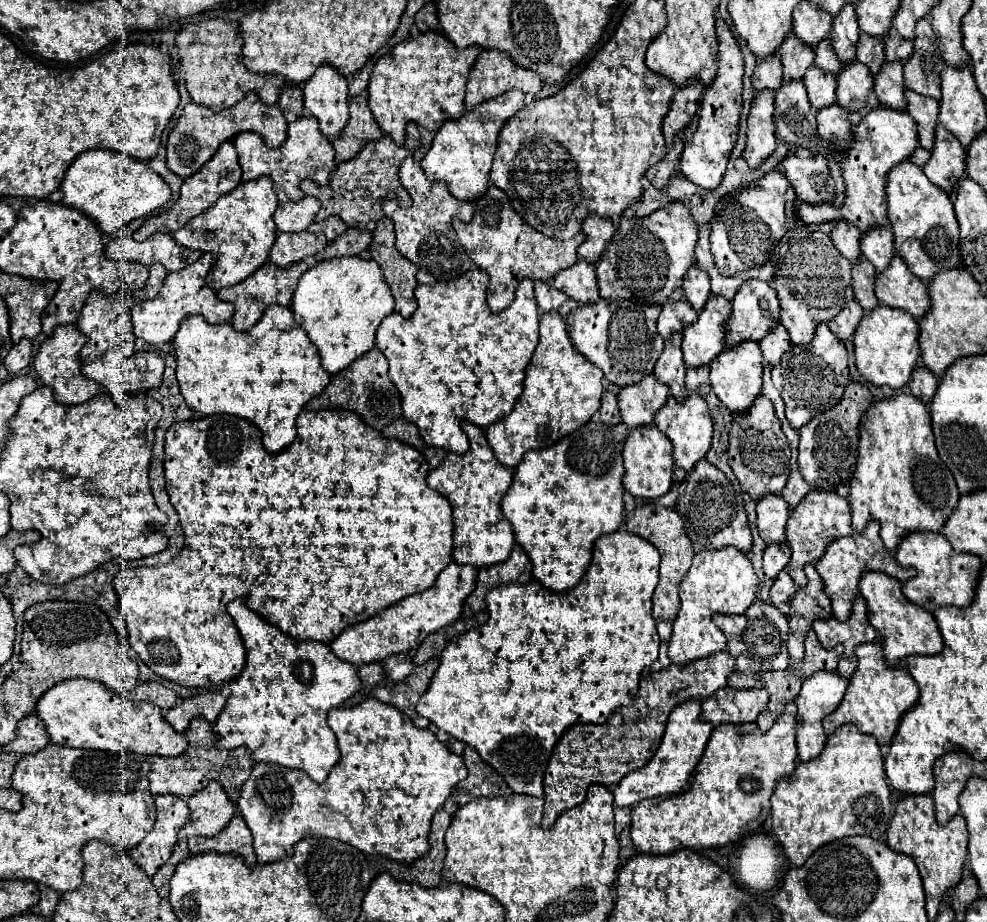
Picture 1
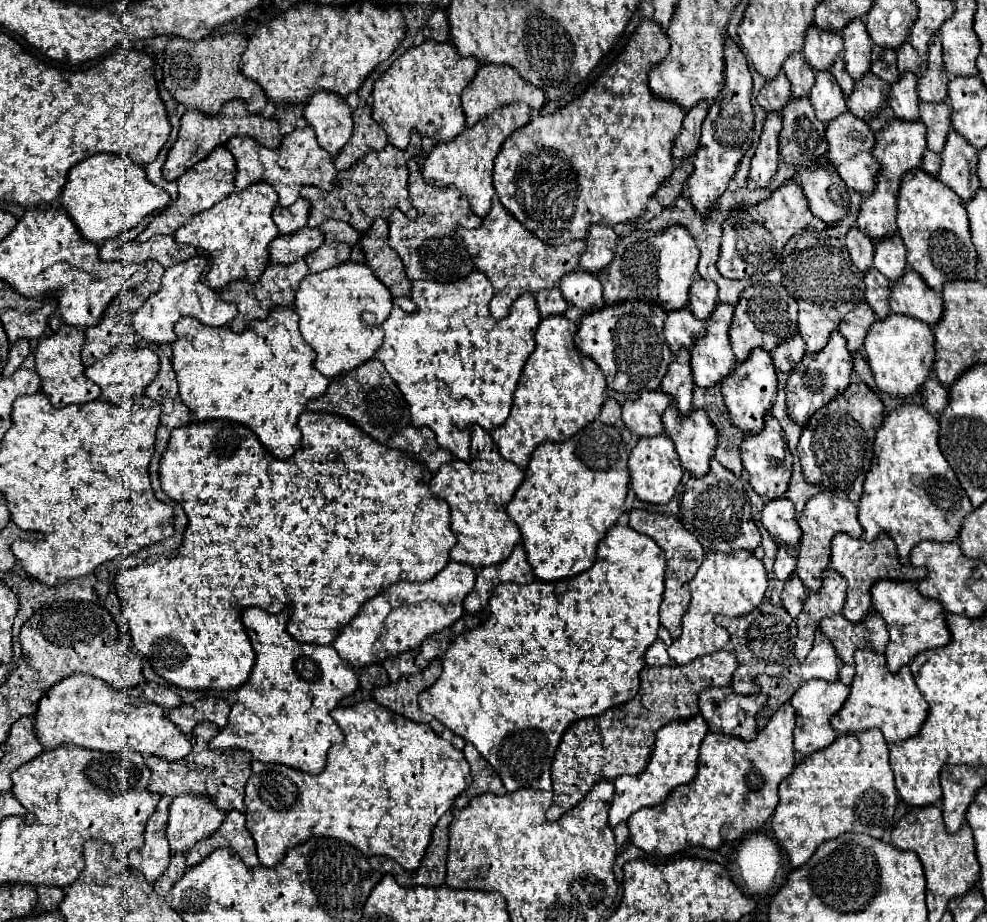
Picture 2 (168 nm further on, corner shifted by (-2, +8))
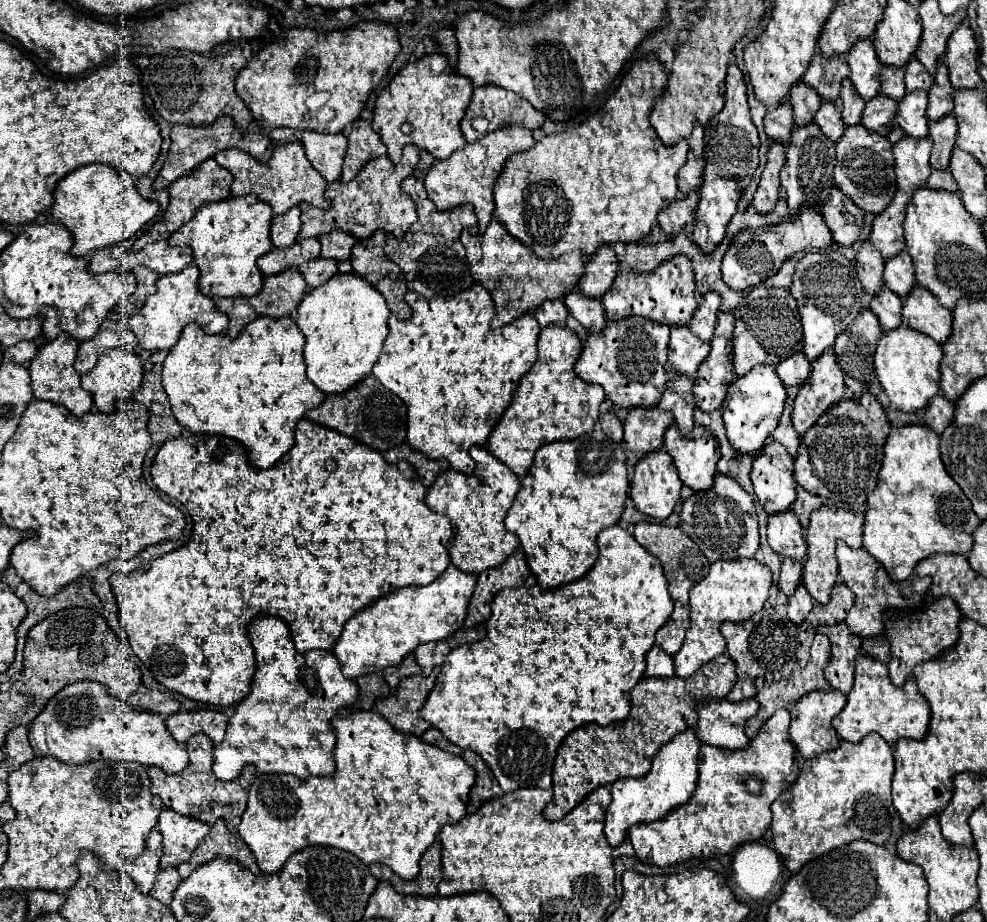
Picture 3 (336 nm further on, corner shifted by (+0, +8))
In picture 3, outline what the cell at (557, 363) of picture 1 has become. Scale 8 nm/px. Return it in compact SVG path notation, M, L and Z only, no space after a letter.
M552 325L540 331L538 361L522 377L514 391L512 403L492 431L486 449L508 465L518 477L524 477L534 461L534 453L544 443L572 441L594 429L598 421L598 407L606 399L600 385L584 383L574 373L574 363L580 357L582 341L568 327Z

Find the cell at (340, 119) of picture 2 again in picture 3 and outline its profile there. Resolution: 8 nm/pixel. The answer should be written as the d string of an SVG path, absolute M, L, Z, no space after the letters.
M304 131L302 145L308 161L324 177L328 185L340 179L342 161L346 155L346 137L342 133L326 135L316 131Z

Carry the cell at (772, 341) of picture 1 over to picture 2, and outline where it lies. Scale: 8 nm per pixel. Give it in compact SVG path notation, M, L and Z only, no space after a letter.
M796 333L786 343L780 343L778 347L774 347L770 355L772 355L774 367L782 373L788 373L794 367L794 363L798 363L804 357L804 339Z

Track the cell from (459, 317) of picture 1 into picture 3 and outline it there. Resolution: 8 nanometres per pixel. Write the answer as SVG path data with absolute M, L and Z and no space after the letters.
M474 283L470 289L458 293L456 297L450 297L450 299L440 299L440 297L426 299L426 297L422 297L422 295L418 295L418 293L408 291L408 293L406 293L406 303L408 303L410 309L412 309L412 317L406 319L406 321L400 321L400 319L396 319L396 315L390 315L390 319L388 319L390 333L388 333L388 337L386 337L384 351L382 351L382 355L380 355L378 363L376 363L376 367L372 369L372 375L374 375L388 391L396 393L396 395L406 403L406 409L408 409L408 443L410 443L412 447L418 449L418 451L422 451L422 453L424 453L426 457L430 457L430 459L446 459L454 471L460 471L460 473L464 473L464 475L472 475L472 471L474 471L474 461L472 461L468 449L470 449L472 445L484 445L484 443L488 441L492 429L496 427L496 423L500 421L500 417L504 415L504 411L508 409L508 405L510 405L510 401L512 401L512 393L516 391L520 379L522 379L522 377L532 369L532 365L536 363L536 359L538 359L538 345L536 345L536 343L538 343L540 325L536 323L536 319L534 319L532 313L524 313L522 317L518 317L518 319L512 321L510 325L504 325L504 327L500 327L500 329L490 329L488 323L492 321L492 315L494 315L494 303L492 303L492 297L488 295L488 291L486 291L482 285L478 285L478 283Z

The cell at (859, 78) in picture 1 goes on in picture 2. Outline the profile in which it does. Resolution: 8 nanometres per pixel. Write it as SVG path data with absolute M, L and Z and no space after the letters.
M866 73L862 79L858 79L854 83L854 91L846 99L848 111L864 121L868 121L878 109L882 109L884 103L884 81L878 79L874 73Z

